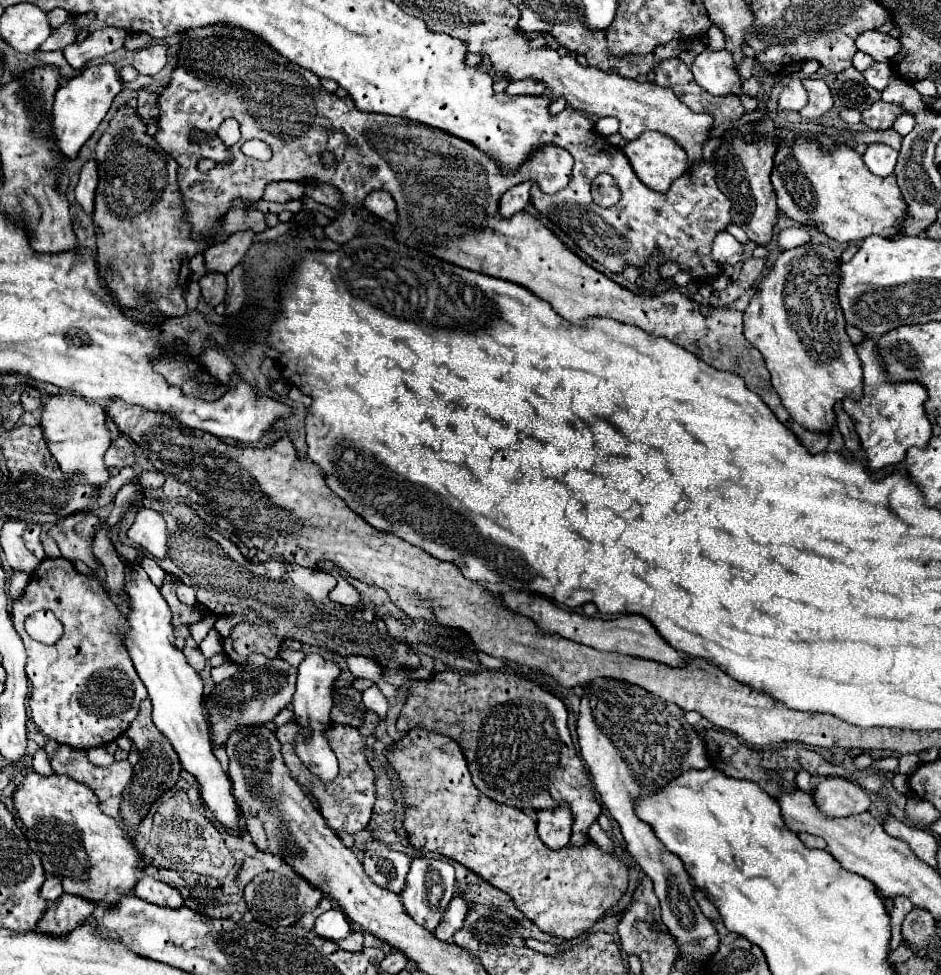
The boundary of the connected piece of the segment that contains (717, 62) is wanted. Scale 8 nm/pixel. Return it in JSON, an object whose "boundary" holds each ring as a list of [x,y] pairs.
{"boundary":[[[705,47],[703,53],[699,53],[693,61],[693,77],[695,81],[709,93],[713,95],[727,95],[727,93],[735,93],[743,107],[747,111],[755,111],[757,109],[757,99],[755,97],[745,97],[739,91],[739,77],[733,71],[733,59],[731,53],[727,49],[711,49]]]}

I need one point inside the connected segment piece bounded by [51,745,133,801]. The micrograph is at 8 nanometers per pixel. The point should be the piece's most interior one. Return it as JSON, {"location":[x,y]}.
{"location":[105,783]}

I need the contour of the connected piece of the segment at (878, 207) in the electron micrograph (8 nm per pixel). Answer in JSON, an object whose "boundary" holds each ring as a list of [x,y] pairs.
{"boundary":[[[795,133],[795,141],[787,145],[785,141],[777,145],[777,153],[773,159],[771,185],[777,195],[779,209],[793,221],[803,225],[813,225],[835,241],[861,241],[869,235],[893,237],[897,233],[899,221],[905,217],[905,201],[901,197],[901,189],[895,181],[895,175],[875,177],[863,163],[861,155],[847,147],[845,143],[837,143],[831,149],[823,149],[823,145],[815,137],[807,137],[807,133]]]}

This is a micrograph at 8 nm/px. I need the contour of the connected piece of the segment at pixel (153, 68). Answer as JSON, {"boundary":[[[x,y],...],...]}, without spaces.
{"boundary":[[[149,45],[135,53],[133,67],[141,75],[155,75],[167,65],[167,47],[165,45]]]}

